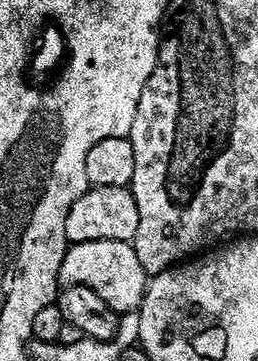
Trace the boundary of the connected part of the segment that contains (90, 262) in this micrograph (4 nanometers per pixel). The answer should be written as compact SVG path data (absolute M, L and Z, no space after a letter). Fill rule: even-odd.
M79 242L70 245L61 269L61 282L65 286L90 286L103 296L103 300L107 300L107 304L111 304L116 314L122 316L136 315L140 311L150 281L143 264L139 264L132 242ZM101 278L113 279L101 282Z

